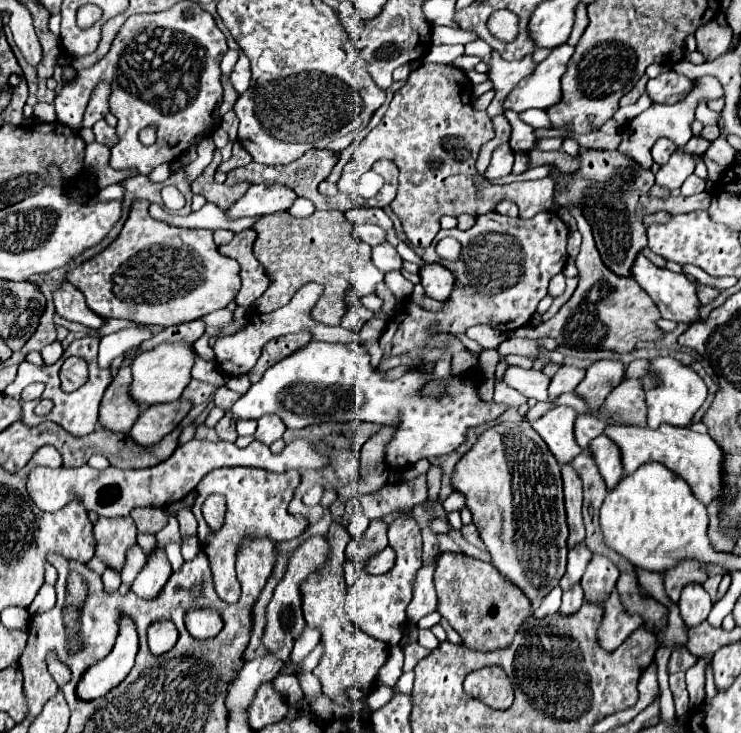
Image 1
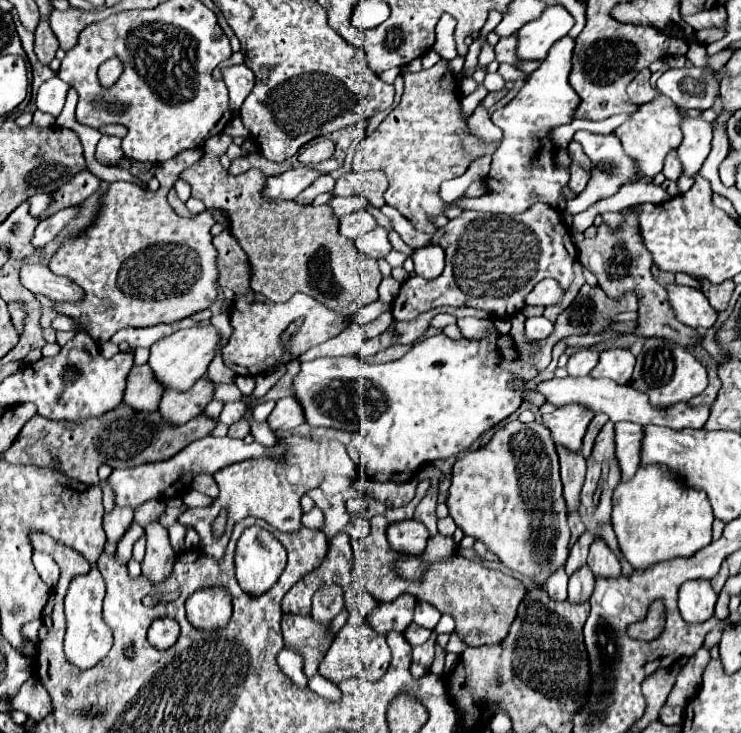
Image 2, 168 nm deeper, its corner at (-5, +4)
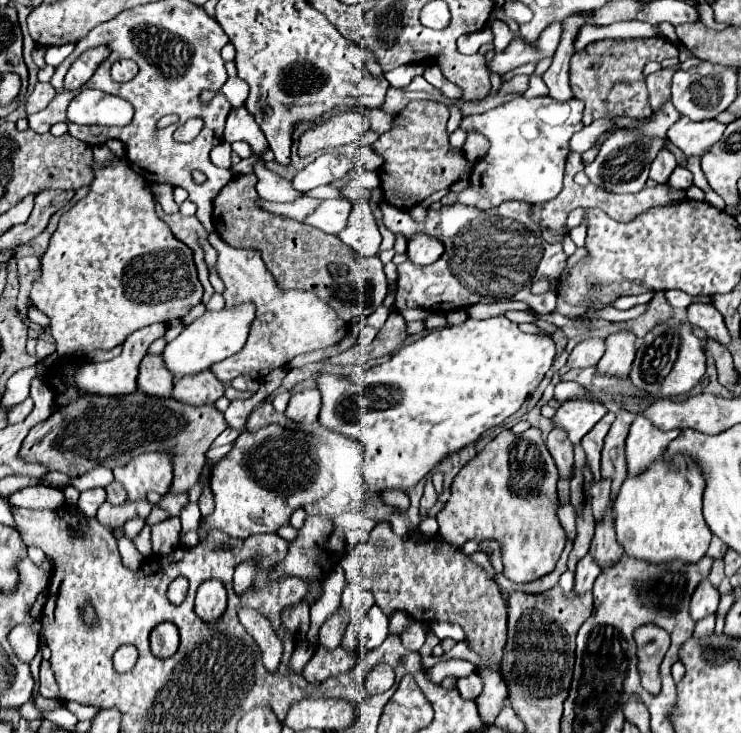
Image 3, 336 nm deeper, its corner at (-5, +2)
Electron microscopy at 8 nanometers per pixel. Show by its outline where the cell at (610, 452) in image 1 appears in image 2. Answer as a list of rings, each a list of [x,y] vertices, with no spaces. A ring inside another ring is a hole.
[[[621,421],[615,423],[615,455],[621,469],[621,481],[629,481],[639,469],[643,427],[637,423]]]

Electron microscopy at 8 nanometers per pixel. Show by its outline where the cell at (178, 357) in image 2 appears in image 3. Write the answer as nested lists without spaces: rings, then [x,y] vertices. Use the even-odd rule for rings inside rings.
[[[239,303],[235,307],[223,307],[221,311],[205,311],[199,319],[187,325],[177,339],[167,343],[163,357],[165,357],[169,371],[177,377],[193,375],[193,373],[201,373],[209,369],[213,363],[219,363],[235,355],[237,351],[243,349],[253,319],[255,319],[253,303]]]

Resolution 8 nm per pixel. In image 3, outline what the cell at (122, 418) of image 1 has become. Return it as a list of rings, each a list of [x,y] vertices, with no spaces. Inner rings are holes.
[[[145,355],[145,359],[141,361],[137,383],[139,383],[139,389],[145,391],[147,395],[171,397],[173,393],[173,375],[163,365],[161,355]]]

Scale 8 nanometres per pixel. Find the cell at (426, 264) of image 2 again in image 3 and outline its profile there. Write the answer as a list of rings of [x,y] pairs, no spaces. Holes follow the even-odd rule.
[[[415,233],[415,237],[411,237],[407,245],[407,257],[415,265],[429,265],[443,255],[443,243],[427,233]]]

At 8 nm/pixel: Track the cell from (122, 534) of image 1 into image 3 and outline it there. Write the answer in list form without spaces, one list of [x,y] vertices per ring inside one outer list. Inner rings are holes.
[[[147,499],[127,501],[123,505],[111,505],[111,503],[105,501],[97,511],[97,519],[103,525],[115,529],[115,527],[121,527],[125,521],[129,521],[133,517],[143,517],[145,519],[151,513],[151,509],[153,509],[153,503],[149,503]]]

